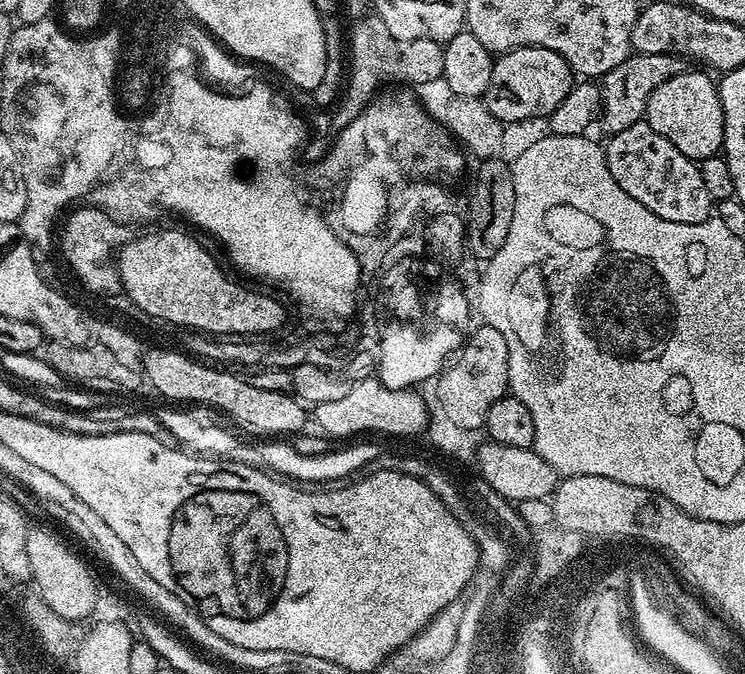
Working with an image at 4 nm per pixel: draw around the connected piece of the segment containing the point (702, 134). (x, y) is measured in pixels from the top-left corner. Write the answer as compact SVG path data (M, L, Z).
M685 70L674 74L674 78L666 78L666 82L662 82L662 86L658 86L654 90L654 94L650 94L644 114L649 126L654 130L658 130L658 134L662 134L662 138L666 138L666 142L678 146L678 150L682 150L682 154L686 154L686 158L699 162L717 155L723 149L724 111L722 110L717 81L715 79L711 80L707 76L707 74L709 75L707 71L696 71L700 72Z

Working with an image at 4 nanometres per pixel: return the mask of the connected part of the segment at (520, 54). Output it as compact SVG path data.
M515 48L499 53L493 59L490 86L482 99L494 118L511 125L519 120L536 120L539 116L540 119L546 118L562 102L562 98L570 94L573 83L572 67L562 54L554 54L554 50L545 48Z

